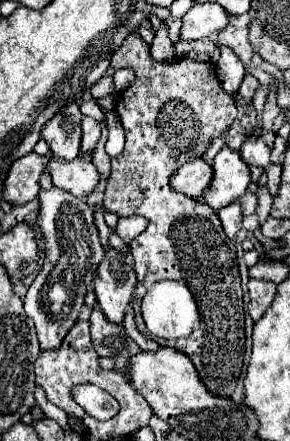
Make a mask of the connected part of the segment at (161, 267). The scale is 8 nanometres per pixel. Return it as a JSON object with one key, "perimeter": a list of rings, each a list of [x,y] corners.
{"perimeter":[[[139,34],[123,40],[113,54],[111,66],[131,68],[137,78],[117,98],[115,112],[125,128],[125,148],[111,160],[103,208],[117,216],[145,216],[149,220],[147,228],[129,244],[137,274],[135,296],[145,296],[147,288],[157,280],[179,280],[187,284],[197,300],[201,332],[205,334],[157,342],[189,356],[201,382],[213,396],[231,398],[245,354],[245,310],[235,244],[225,236],[213,208],[205,208],[195,198],[173,192],[169,188],[169,176],[181,160],[203,156],[211,140],[231,128],[237,118],[235,100],[223,92],[211,64],[193,60],[155,62]]]}

